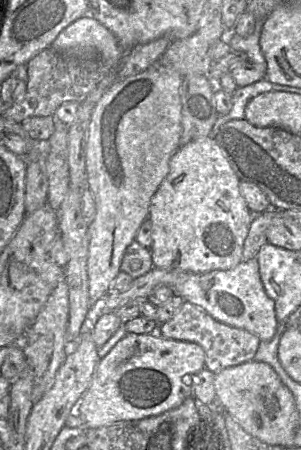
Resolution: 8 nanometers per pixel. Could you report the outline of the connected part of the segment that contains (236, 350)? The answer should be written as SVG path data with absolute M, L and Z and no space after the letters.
M184 301L170 320L159 325L159 335L199 344L205 351L205 368L213 373L253 360L261 342L255 334L224 324L189 301Z

